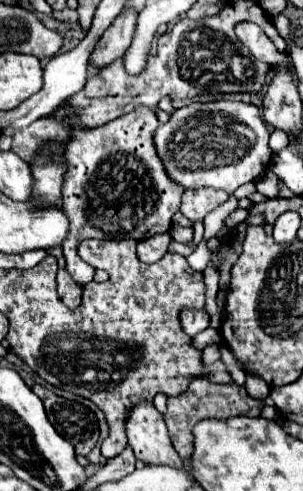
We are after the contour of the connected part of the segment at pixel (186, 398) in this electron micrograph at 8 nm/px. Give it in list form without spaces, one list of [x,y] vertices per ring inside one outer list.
[[[195,377],[183,395],[167,399],[165,423],[167,423],[169,437],[173,441],[175,451],[179,453],[179,457],[189,457],[193,451],[193,427],[195,427],[195,423],[199,423],[203,419],[229,419],[231,415],[233,417],[239,417],[239,415],[259,417],[263,405],[265,405],[263,399],[251,397],[245,391],[245,387],[241,387],[237,383],[213,383],[207,377]]]

